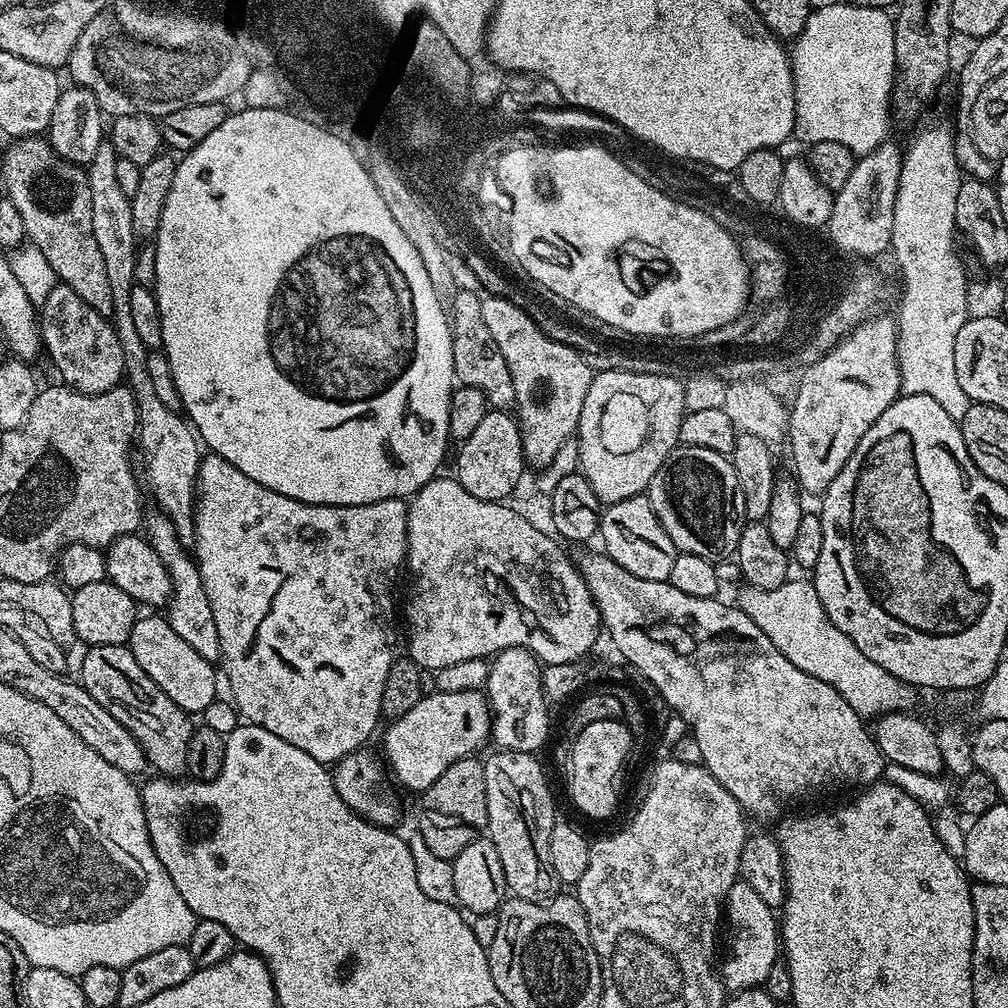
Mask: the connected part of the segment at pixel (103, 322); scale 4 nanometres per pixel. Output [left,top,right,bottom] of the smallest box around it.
[38,282,126,394]

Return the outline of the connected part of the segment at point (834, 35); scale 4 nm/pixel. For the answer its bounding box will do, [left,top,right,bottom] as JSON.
[790,2,896,158]

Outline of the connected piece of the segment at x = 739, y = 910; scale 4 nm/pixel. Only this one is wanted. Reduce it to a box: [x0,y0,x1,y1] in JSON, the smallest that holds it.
[722,879,782,994]

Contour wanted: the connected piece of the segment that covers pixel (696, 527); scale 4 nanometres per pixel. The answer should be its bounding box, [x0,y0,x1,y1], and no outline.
[646,447,742,562]

